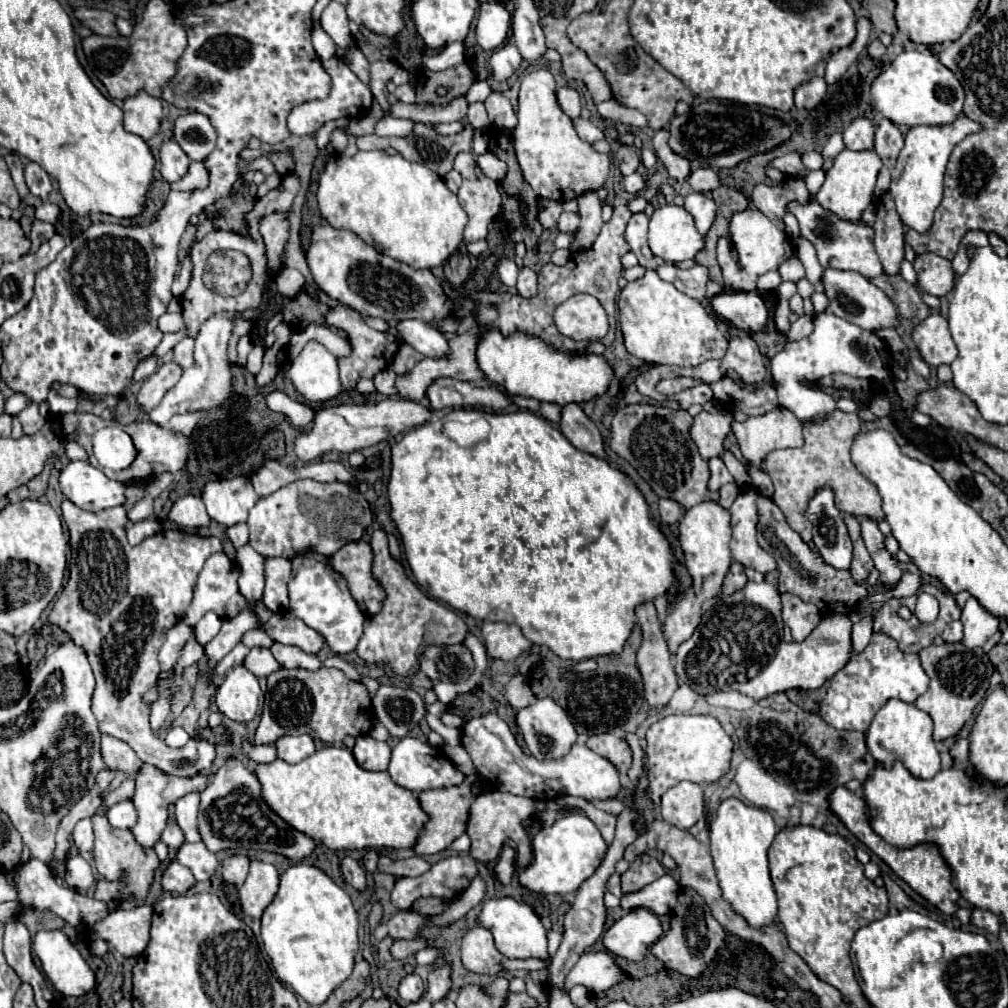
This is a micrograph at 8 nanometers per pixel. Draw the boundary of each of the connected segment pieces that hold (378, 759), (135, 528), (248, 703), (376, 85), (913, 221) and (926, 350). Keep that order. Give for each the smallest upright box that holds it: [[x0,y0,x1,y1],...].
[[352,735,390,771],[126,521,162,545],[214,665,260,723],[370,61,398,109],[890,115,982,233],[912,313,958,367]]

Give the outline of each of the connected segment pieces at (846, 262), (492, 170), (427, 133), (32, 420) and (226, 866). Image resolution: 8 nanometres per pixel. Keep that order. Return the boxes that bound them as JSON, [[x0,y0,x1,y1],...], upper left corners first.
[[786,197,884,279],[476,151,508,181],[358,123,472,177],[18,405,40,435],[222,855,248,887]]

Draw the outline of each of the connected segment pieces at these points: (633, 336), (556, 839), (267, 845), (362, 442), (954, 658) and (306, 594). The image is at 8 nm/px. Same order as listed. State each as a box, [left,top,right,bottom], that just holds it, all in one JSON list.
[[618,271,728,367],[520,811,608,895],[198,759,314,861],[294,399,432,463],[918,641,994,741],[288,551,366,655]]

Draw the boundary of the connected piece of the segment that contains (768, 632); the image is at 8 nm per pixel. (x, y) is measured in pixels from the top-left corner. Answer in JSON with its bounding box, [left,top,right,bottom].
[674,581,856,701]

